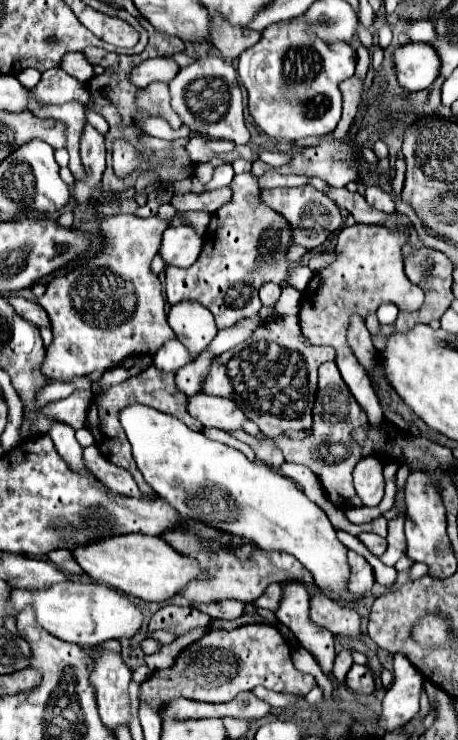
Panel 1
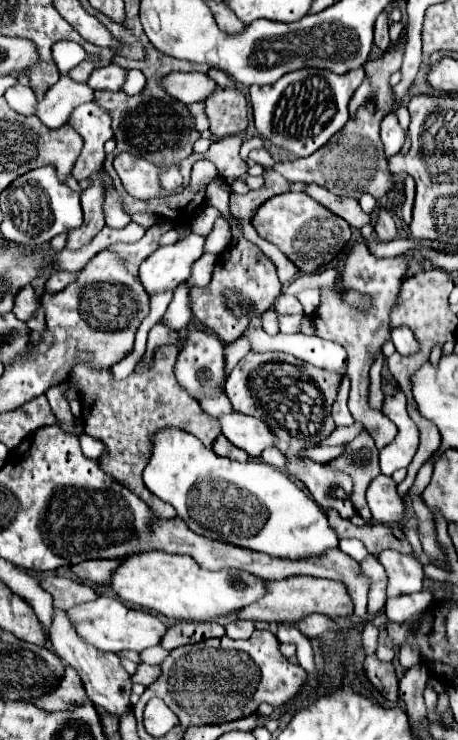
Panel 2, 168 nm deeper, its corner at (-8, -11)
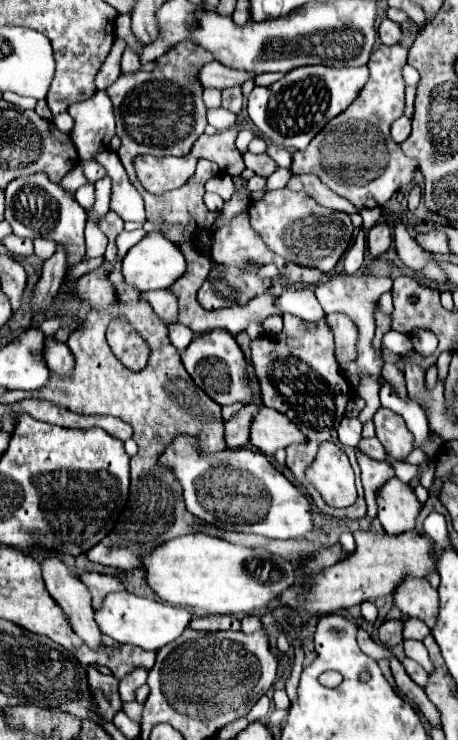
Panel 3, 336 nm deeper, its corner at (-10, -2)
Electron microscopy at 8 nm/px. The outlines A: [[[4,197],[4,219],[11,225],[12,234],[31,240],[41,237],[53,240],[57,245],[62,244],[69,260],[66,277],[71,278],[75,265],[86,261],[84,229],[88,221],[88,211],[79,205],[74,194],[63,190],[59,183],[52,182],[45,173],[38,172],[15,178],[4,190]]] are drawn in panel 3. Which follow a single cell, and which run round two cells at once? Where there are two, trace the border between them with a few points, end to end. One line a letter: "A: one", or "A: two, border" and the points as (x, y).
A: one

